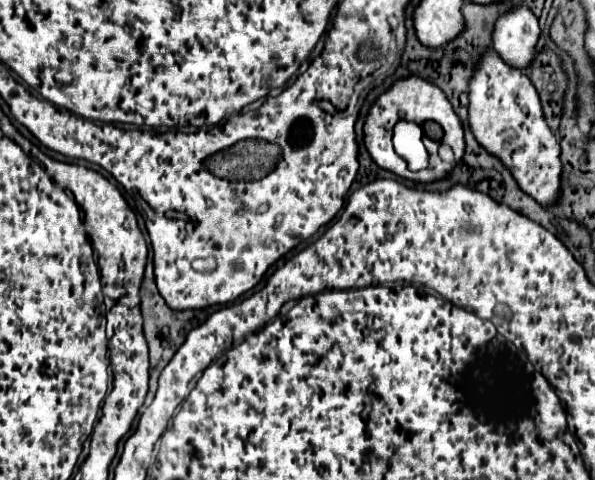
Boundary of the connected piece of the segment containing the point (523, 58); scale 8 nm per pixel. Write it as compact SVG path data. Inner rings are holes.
M516 7L502 15L494 27L494 51L516 69L528 69L536 59L536 43L540 37L538 19L528 7Z

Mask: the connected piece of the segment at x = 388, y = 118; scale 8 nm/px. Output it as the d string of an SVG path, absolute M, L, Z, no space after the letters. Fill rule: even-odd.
M406 77L406 79L400 79L396 81L386 93L382 93L378 97L378 101L372 105L370 113L368 113L368 119L364 123L364 145L368 149L368 153L372 155L372 159L382 167L382 169L388 169L392 171L394 175L402 177L402 179L410 179L410 181L416 181L416 183L434 183L434 181L442 181L448 177L448 173L456 167L456 163L462 159L462 155L465 152L465 140L463 126L458 119L458 115L454 113L452 105L446 95L442 93L440 87L436 87L434 83L428 83L420 77ZM398 119L406 119L406 121L416 121L416 123L426 123L426 121L436 121L440 124L444 131L443 142L449 145L454 153L454 163L444 163L440 157L438 157L438 143L434 143L432 139L424 137L424 145L428 149L428 155L430 155L430 169L424 169L424 171L418 171L418 173L412 173L406 165L406 161L402 157L396 155L394 151L394 145L392 145L392 129L396 125Z

